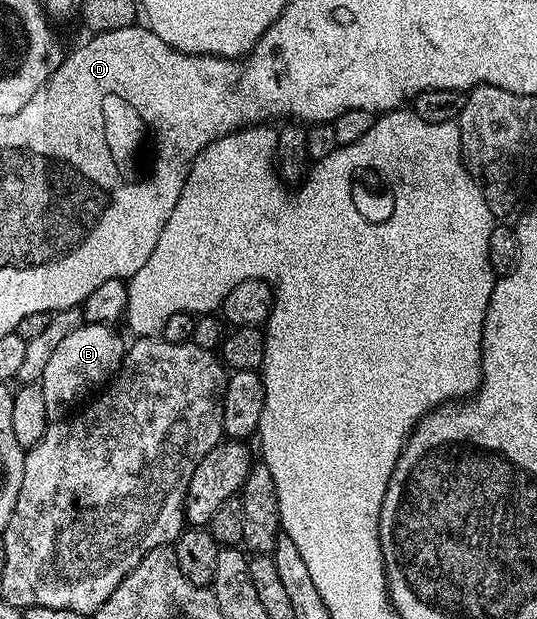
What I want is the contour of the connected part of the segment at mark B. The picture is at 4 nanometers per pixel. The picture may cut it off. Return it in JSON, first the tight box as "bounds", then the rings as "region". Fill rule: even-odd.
{"bounds":[40,323,127,421],"region":[[[83,323],[82,327],[72,330],[72,334],[68,334],[68,338],[56,346],[56,350],[52,350],[52,358],[48,358],[48,366],[44,366],[40,381],[47,421],[69,417],[91,395],[89,392],[93,388],[101,389],[107,381],[118,375],[127,349],[127,345],[122,344],[118,337],[118,330],[109,324]]]}

